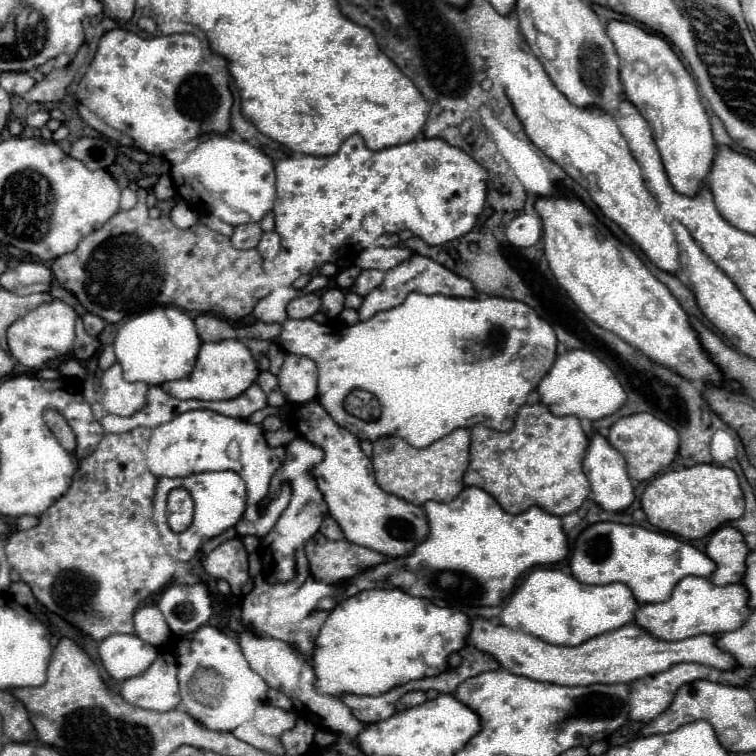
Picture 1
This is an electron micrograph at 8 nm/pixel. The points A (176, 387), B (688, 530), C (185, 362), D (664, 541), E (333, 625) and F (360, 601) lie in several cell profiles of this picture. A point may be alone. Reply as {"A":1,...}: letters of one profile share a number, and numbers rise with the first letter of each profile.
{"A":1,"B":2,"C":3,"D":4,"E":5,"F":5}

